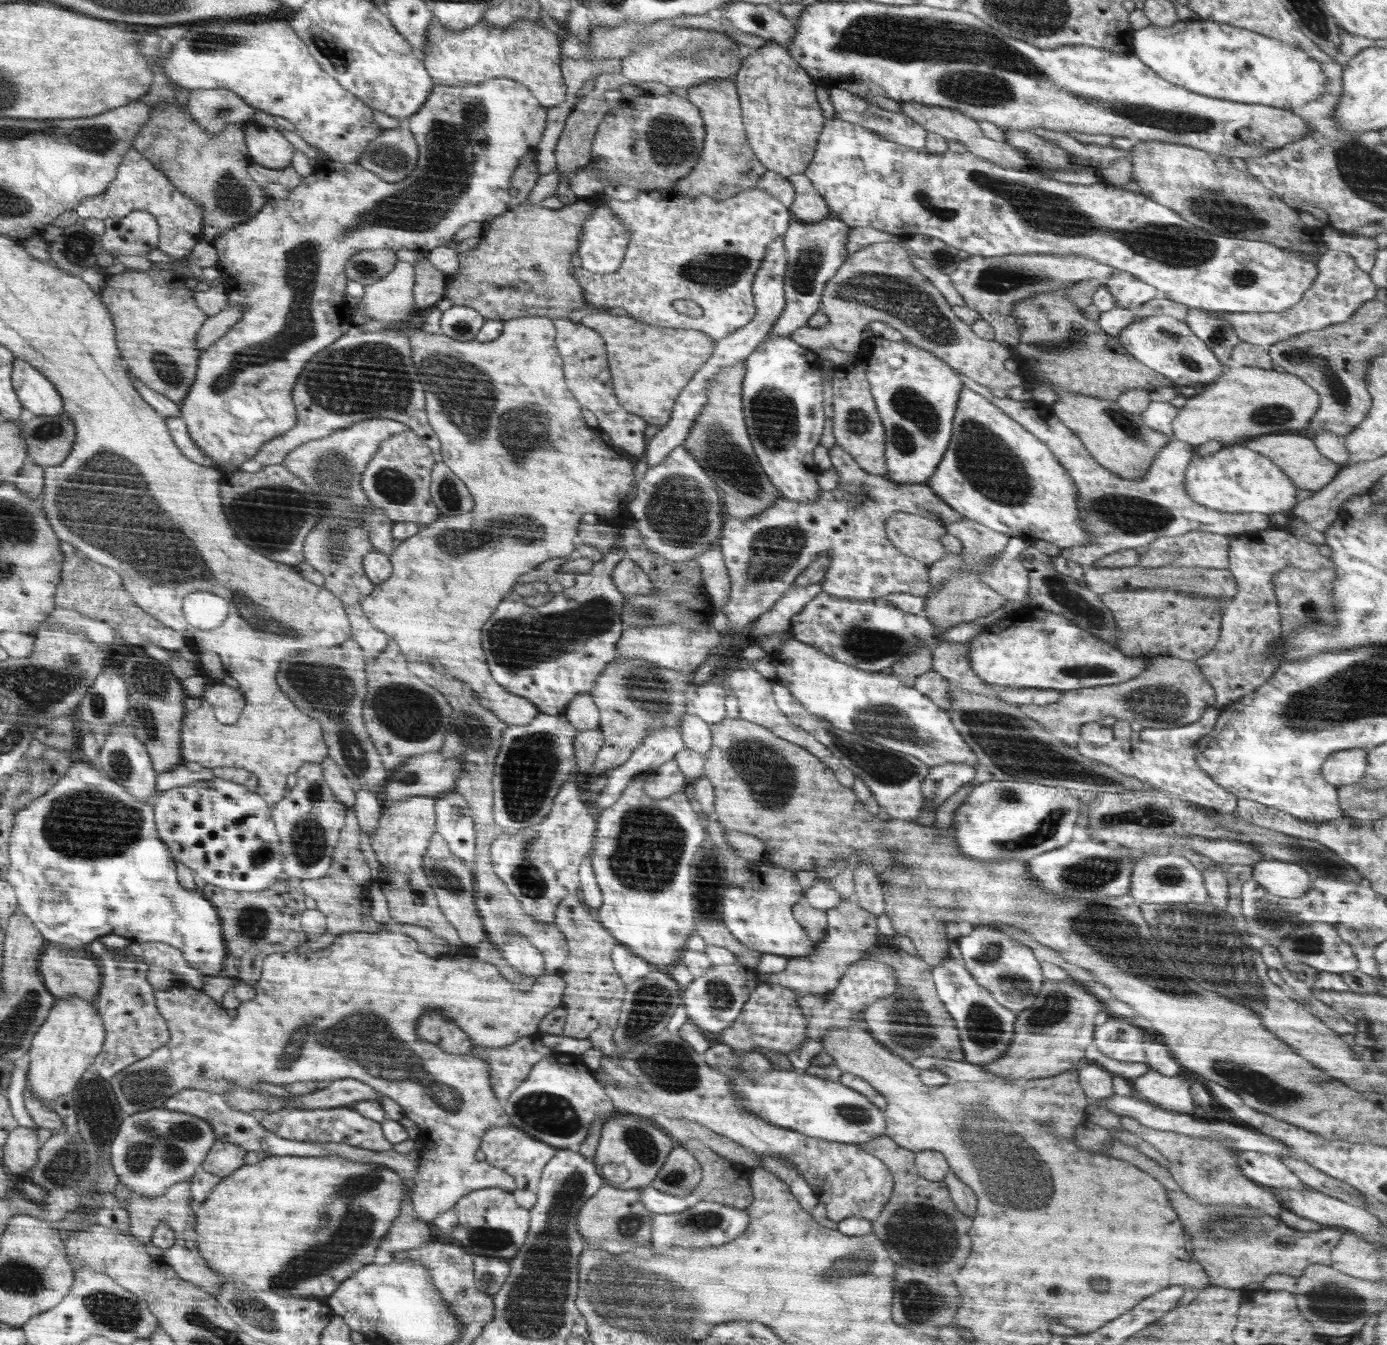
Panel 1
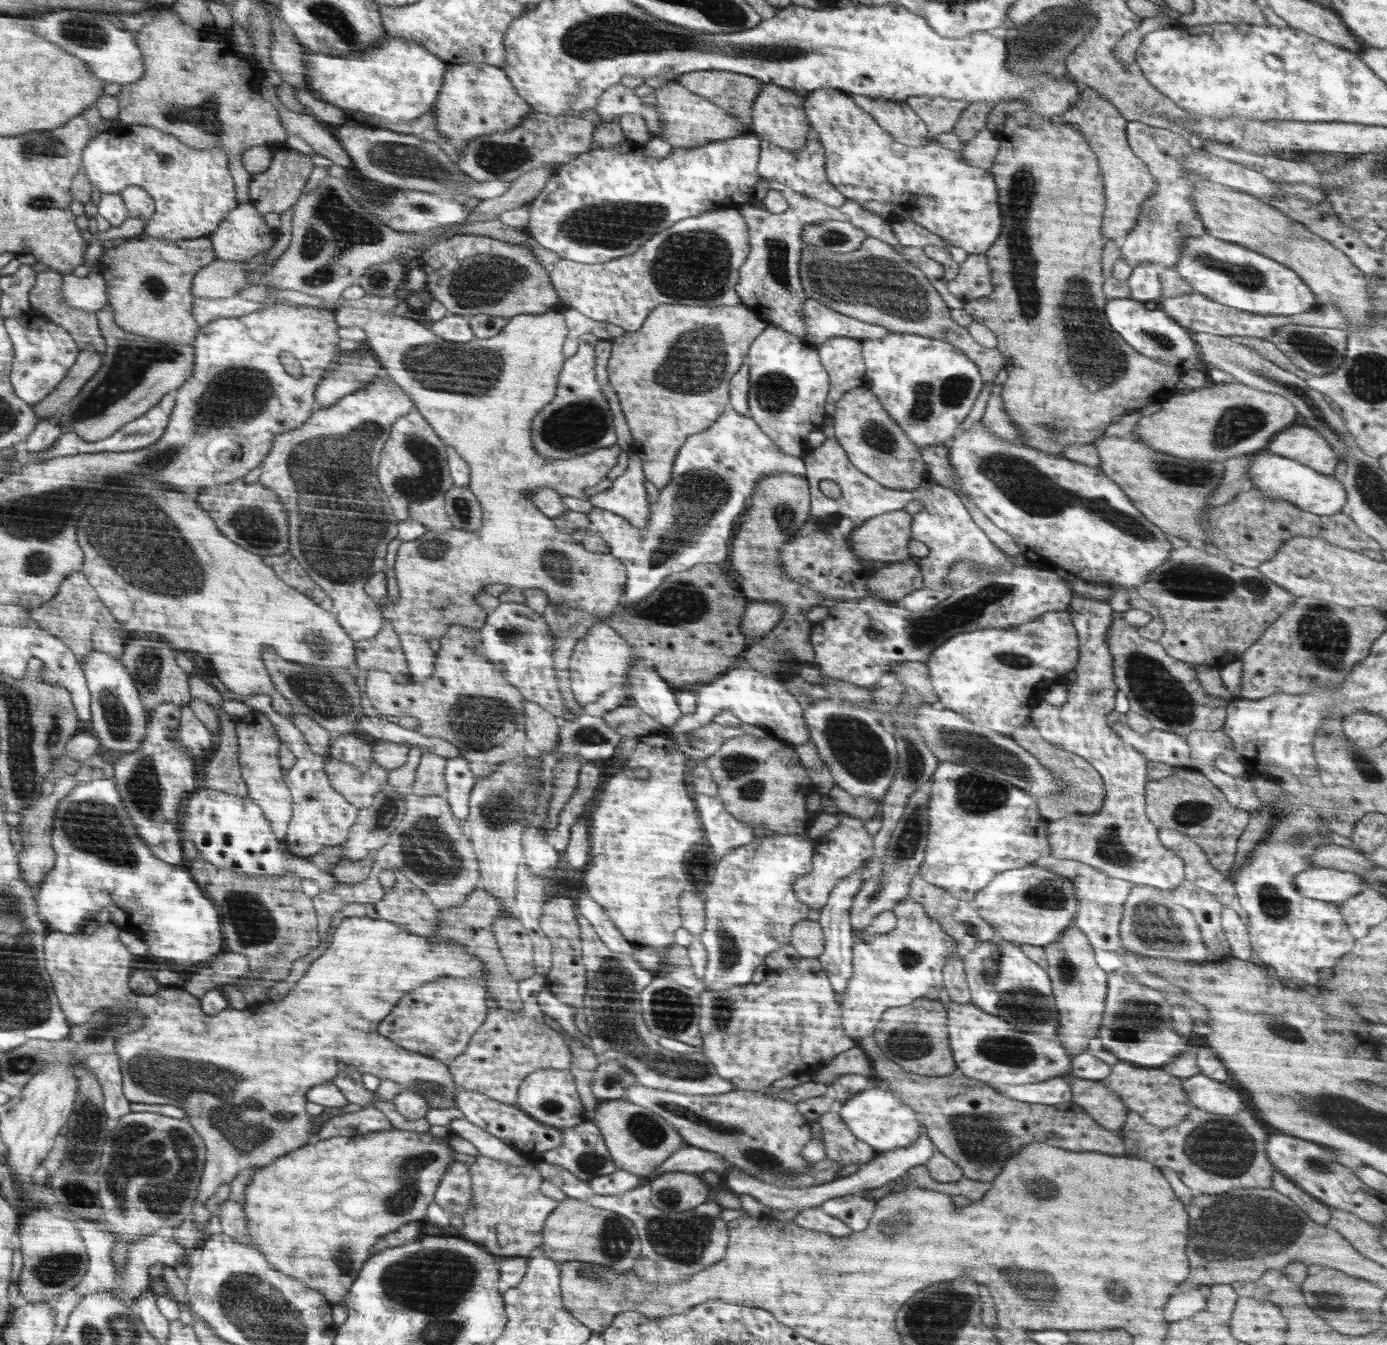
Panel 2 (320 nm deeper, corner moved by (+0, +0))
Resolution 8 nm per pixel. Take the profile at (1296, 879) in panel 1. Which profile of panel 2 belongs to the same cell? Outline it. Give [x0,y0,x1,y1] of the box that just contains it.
[1294,865,1364,904]

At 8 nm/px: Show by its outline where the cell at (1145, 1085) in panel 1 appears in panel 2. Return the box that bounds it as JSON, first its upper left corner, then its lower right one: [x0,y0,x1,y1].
[1183,1073,1246,1116]

